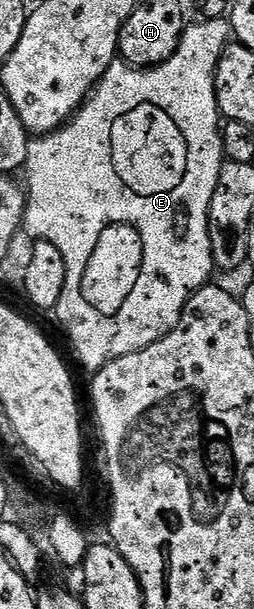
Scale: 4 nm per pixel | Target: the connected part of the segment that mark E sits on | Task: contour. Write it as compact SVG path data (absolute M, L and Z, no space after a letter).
M202 19L199 24L190 23L186 27L185 33L181 35L179 46L175 50L175 54L171 58L167 58L163 63L156 64L154 68L135 68L132 64L124 62L114 62L107 71L103 74L103 78L97 83L97 87L89 94L88 100L77 109L72 120L63 127L57 128L54 132L50 132L48 136L37 136L30 139L29 149L27 150L27 162L23 169L23 177L25 176L24 183L27 185L27 199L25 202L25 218L23 221L23 232L31 236L34 241L46 240L63 256L63 262L66 263L66 286L62 292L62 297L55 309L55 316L61 319L61 324L65 327L65 332L69 335L69 340L73 343L73 348L77 351L77 356L81 359L81 364L85 368L90 368L90 373L96 374L110 364L112 360L123 358L127 354L135 354L139 350L143 350L147 346L151 346L159 338L163 338L170 330L181 320L181 315L185 309L185 304L189 300L192 293L198 292L204 288L206 284L210 283L212 272L215 272L215 265L213 263L213 251L211 250L211 238L209 237L209 207L211 206L211 198L217 193L217 183L219 182L219 174L221 173L221 166L223 163L223 153L221 150L221 125L223 117L221 111L217 108L217 99L215 98L215 74L217 73L217 63L223 54L225 45L231 36L231 29L224 19L222 20L204 20Z

